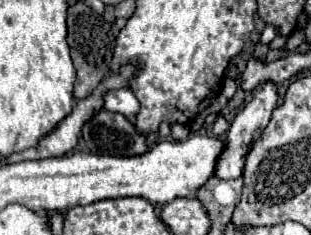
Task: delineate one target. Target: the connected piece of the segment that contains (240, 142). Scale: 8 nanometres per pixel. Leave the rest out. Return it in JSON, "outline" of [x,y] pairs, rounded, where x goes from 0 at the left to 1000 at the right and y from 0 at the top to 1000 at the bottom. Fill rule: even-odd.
{"outline":[[[852,349],[852,357],[820,391],[820,409],[807,417],[807,434],[756,494],[743,545],[730,553],[730,596],[723,596],[730,621],[723,621],[723,647],[711,655],[711,672],[704,672],[704,689],[698,689],[691,749],[717,757],[717,766],[759,762],[778,749],[788,664],[794,664],[794,647],[807,638],[807,621],[820,613],[820,596],[839,579],[846,545],[859,536],[859,519],[865,519],[865,502],[871,502],[871,477],[878,477],[878,460],[884,460],[884,443],[891,443],[891,417],[897,417],[897,409],[891,409],[891,366],[884,366],[884,349]]]}

